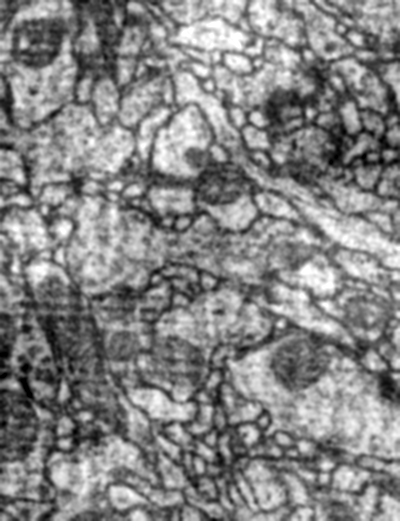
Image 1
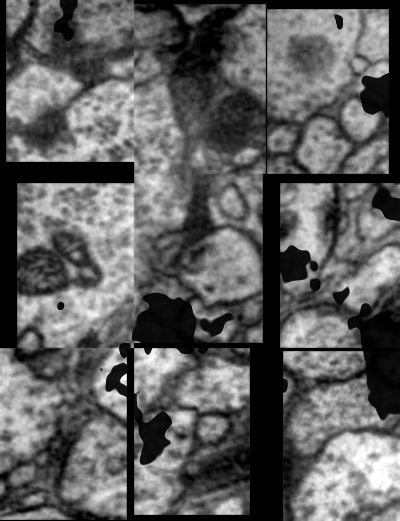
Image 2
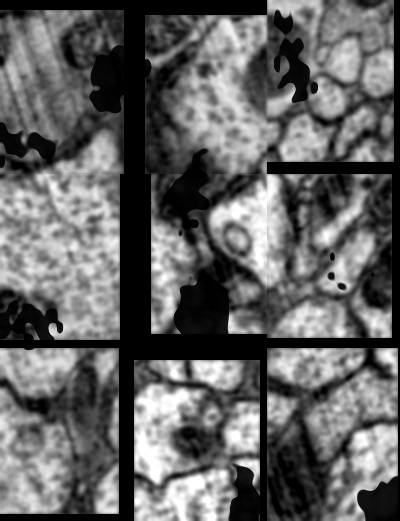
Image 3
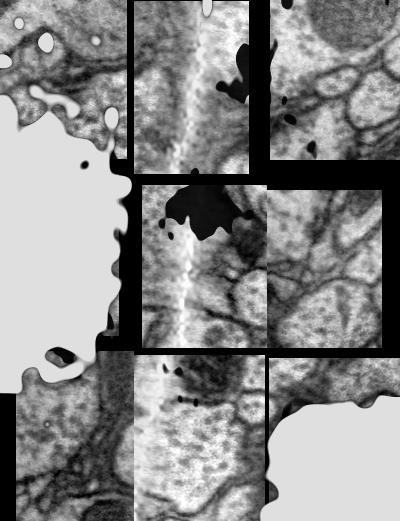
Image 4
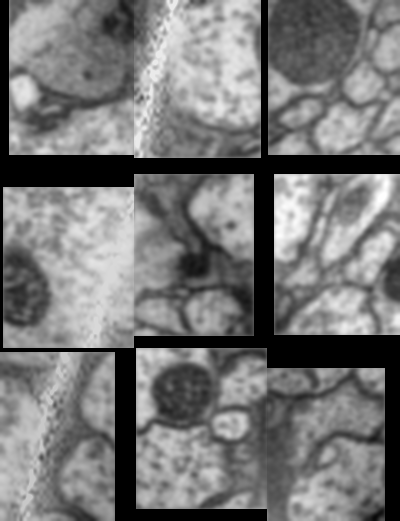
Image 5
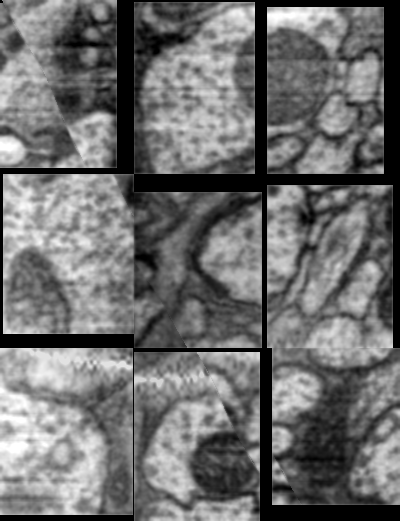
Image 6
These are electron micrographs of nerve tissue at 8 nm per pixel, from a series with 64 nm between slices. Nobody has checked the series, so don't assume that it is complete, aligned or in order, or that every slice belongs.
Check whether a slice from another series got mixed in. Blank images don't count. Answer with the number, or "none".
1

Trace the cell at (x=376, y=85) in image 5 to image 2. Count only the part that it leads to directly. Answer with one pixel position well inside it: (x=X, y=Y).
(x=360, y=121)

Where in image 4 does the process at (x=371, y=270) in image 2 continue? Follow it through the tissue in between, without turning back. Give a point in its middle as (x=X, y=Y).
(x=366, y=266)

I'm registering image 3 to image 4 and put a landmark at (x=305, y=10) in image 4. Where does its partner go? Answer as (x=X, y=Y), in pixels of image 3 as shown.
(x=239, y=94)

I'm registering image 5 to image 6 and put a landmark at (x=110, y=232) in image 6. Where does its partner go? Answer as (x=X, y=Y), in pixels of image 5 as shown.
(x=96, y=220)

